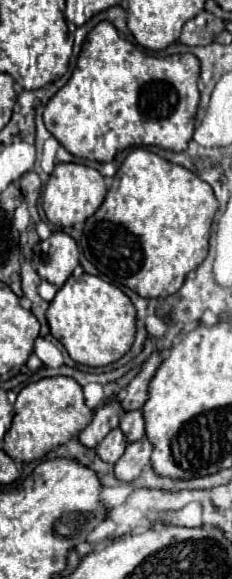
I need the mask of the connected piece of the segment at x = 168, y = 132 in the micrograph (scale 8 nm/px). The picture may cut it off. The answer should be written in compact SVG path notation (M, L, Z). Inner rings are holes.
M101 21L87 35L71 79L49 99L43 121L69 153L87 161L113 161L117 151L141 145L185 151L195 129L197 79L195 55L147 55L123 39L109 21Z

